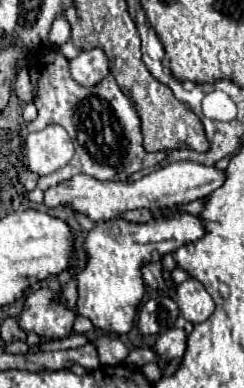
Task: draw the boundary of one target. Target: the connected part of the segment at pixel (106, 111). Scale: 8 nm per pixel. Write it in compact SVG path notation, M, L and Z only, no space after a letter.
M42 46L32 58L30 76L34 84L34 104L38 108L38 116L36 120L28 122L28 130L36 132L46 124L60 124L72 136L76 146L74 160L70 160L64 168L38 178L40 190L46 190L52 184L68 180L80 172L96 176L98 180L126 180L134 172L148 166L148 154L142 148L140 120L112 74L108 74L100 84L84 88L72 80L68 60L56 48Z

